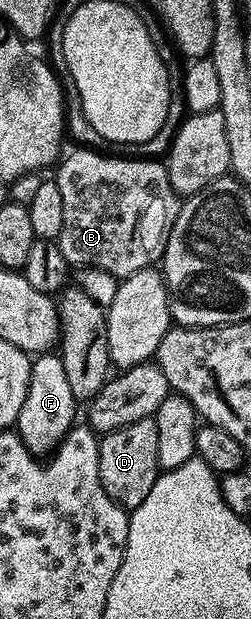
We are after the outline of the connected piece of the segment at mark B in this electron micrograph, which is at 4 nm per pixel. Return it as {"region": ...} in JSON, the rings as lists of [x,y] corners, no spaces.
{"region":[[[75,147],[65,157],[58,162],[57,180],[65,217],[57,244],[68,266],[100,269],[118,279],[152,268],[162,258],[181,204],[180,194],[169,183],[166,164],[159,159],[116,157],[90,147]]]}

